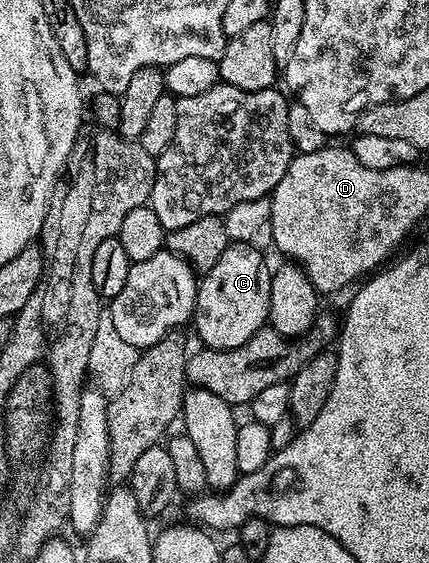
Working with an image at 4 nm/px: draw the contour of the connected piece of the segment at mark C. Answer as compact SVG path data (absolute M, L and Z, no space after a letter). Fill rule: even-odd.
M234 242L200 279L197 287L197 308L191 322L192 325L197 325L202 347L210 350L239 348L239 344L247 344L247 340L251 340L255 332L266 329L271 304L271 270L270 267L265 267L265 257L266 255L254 246L248 246L245 242Z

